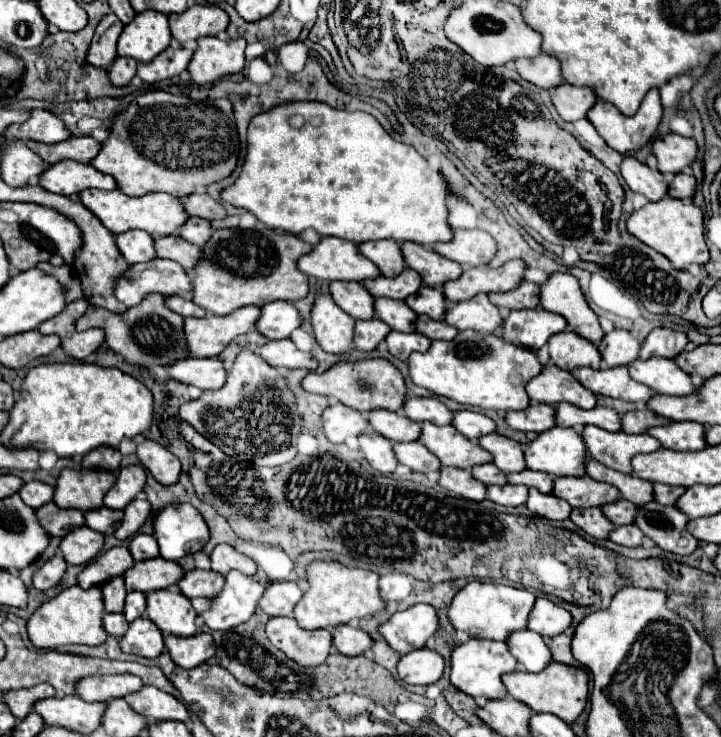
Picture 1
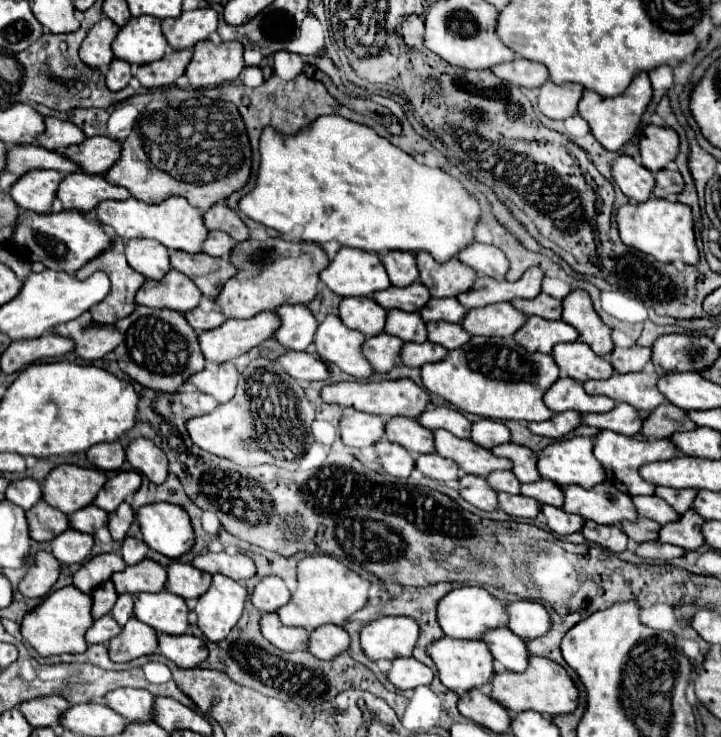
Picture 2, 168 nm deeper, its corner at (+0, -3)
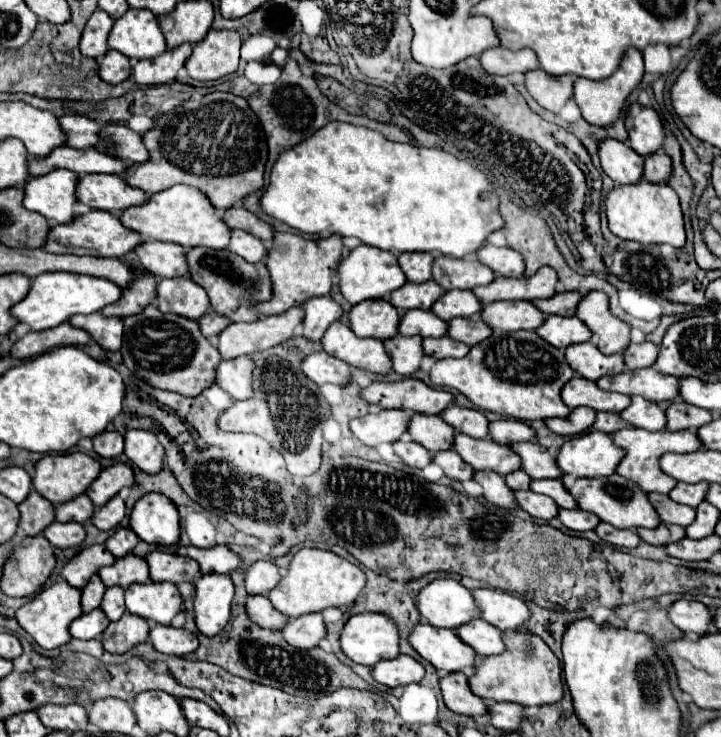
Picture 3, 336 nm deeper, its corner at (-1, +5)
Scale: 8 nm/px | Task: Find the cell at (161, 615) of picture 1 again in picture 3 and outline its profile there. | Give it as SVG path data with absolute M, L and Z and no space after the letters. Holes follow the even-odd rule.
M168 582L132 584L124 590L124 594L128 612L166 626L172 622L182 606L178 588Z

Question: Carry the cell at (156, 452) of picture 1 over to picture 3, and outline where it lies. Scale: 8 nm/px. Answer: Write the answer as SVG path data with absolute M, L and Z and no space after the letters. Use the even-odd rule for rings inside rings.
M128 430L124 434L124 454L140 470L156 474L164 462L164 448L152 432L146 430Z

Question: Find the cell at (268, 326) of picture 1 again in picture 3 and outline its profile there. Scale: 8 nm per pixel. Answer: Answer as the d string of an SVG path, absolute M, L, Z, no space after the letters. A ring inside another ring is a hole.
M312 298L304 304L304 324L302 324L302 336L310 340L320 340L324 332L328 330L328 324L334 324L342 318L344 310L338 302L332 298Z

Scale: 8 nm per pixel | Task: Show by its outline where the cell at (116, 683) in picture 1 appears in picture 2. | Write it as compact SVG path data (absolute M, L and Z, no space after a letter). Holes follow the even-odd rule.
M117 688L105 696L105 704L127 720L153 720L153 700L155 696L141 688Z

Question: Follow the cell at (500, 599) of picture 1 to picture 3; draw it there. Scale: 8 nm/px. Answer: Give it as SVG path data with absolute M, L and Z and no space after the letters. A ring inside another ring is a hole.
M438 578L426 584L416 596L420 620L436 628L456 630L480 616L472 592L452 578Z

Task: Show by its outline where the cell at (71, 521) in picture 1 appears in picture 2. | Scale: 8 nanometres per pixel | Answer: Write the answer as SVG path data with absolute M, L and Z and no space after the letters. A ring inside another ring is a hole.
M43 500L35 504L31 510L27 510L27 522L29 522L29 536L39 542L53 540L55 536L59 536L69 528L69 518L57 508L51 508Z

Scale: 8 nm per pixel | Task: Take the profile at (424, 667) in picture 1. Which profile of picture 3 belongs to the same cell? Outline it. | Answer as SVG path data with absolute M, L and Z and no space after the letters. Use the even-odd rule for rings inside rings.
M398 654L394 660L382 660L372 666L372 678L388 688L406 686L424 678L424 666L410 656Z

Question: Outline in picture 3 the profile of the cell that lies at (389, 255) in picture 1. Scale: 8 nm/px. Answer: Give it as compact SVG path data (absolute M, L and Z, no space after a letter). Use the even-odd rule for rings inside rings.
M404 252L398 256L400 268L404 270L408 282L426 282L432 278L432 254L426 252Z

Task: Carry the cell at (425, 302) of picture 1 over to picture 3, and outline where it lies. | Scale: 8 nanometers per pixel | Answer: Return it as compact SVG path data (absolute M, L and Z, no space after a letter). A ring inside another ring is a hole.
M450 290L432 306L432 312L448 322L452 318L472 318L480 314L482 304L472 290Z

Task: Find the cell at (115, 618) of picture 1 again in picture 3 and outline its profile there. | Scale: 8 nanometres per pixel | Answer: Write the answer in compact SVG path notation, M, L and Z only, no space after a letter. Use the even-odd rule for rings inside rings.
M96 608L88 614L82 614L78 616L72 624L70 624L70 636L78 638L78 640L92 640L92 638L100 638L104 628L108 626L110 622L106 620L106 614Z

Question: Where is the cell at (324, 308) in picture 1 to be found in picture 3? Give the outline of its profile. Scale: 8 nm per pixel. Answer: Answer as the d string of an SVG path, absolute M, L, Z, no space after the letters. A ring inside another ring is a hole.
M336 322L328 328L328 332L322 338L322 346L324 352L348 362L354 368L362 368L382 376L392 372L392 360L386 354L382 340L358 338L342 322Z

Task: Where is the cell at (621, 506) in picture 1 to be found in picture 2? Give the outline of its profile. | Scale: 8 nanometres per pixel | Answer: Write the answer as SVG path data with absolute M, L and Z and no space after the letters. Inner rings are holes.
M639 518L635 520L635 524L631 524L629 520L625 520L621 524L623 532L635 540L635 542L647 542L647 540L657 540L657 532L659 532L659 524L653 522L653 520L647 520L647 518Z

